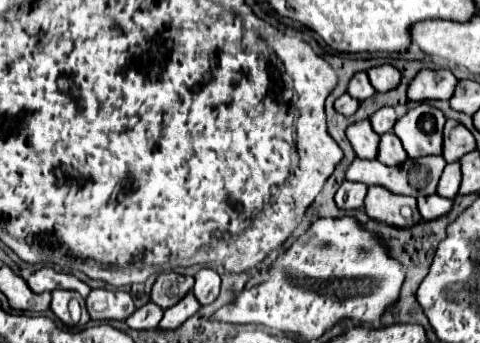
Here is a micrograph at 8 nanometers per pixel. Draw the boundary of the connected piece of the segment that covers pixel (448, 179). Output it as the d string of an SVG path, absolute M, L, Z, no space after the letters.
M452 162L452 164L446 164L442 176L440 176L440 182L438 182L438 188L436 192L444 198L454 198L458 194L458 186L460 186L460 164L458 162Z

